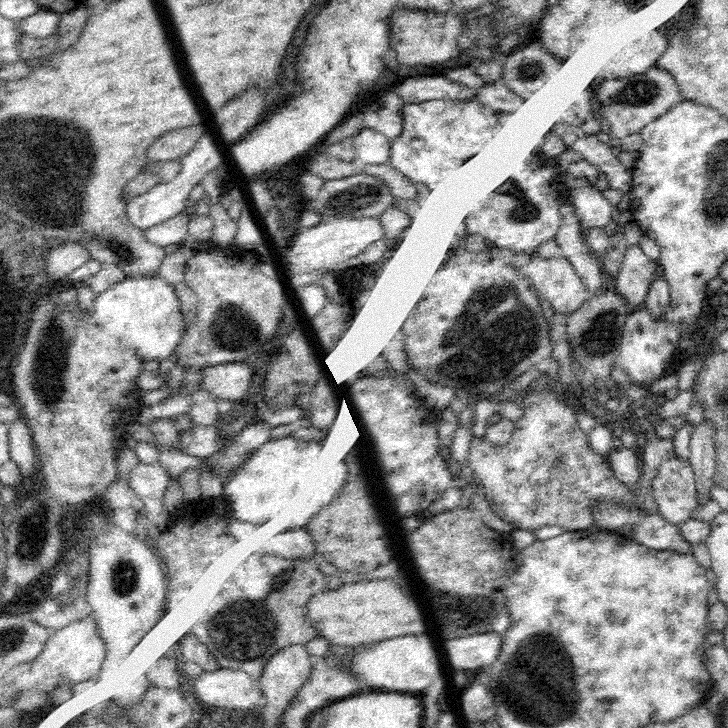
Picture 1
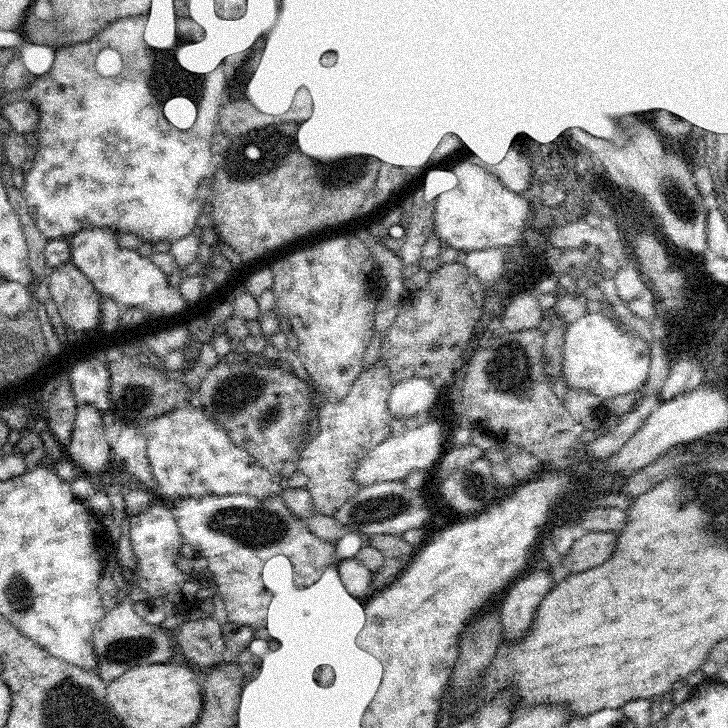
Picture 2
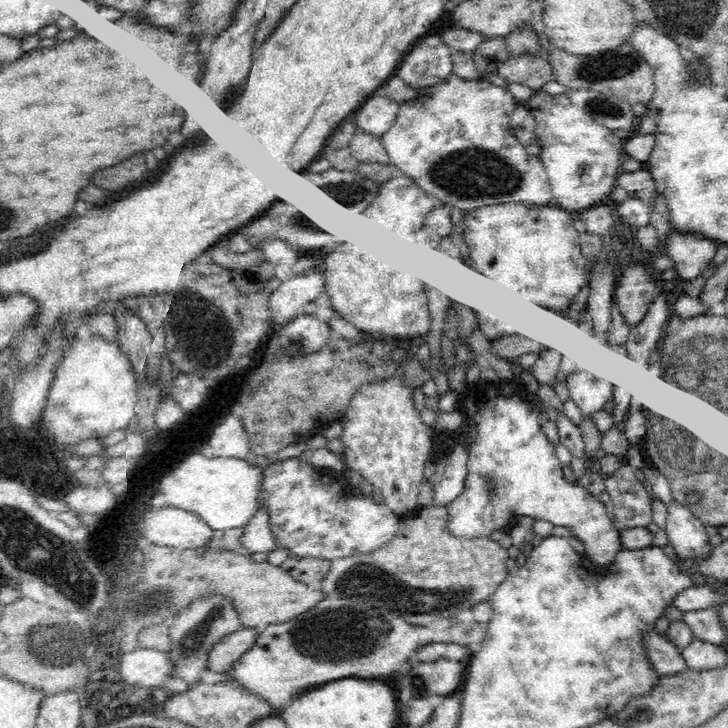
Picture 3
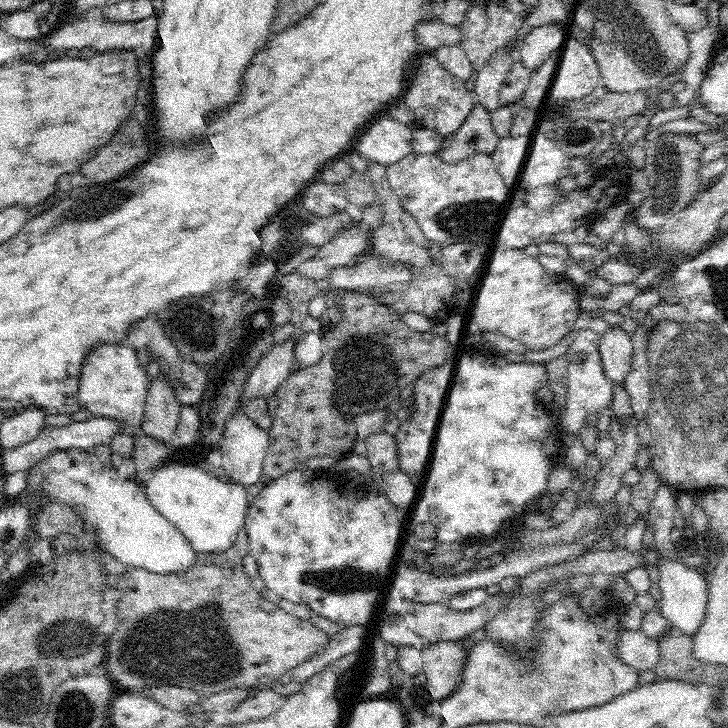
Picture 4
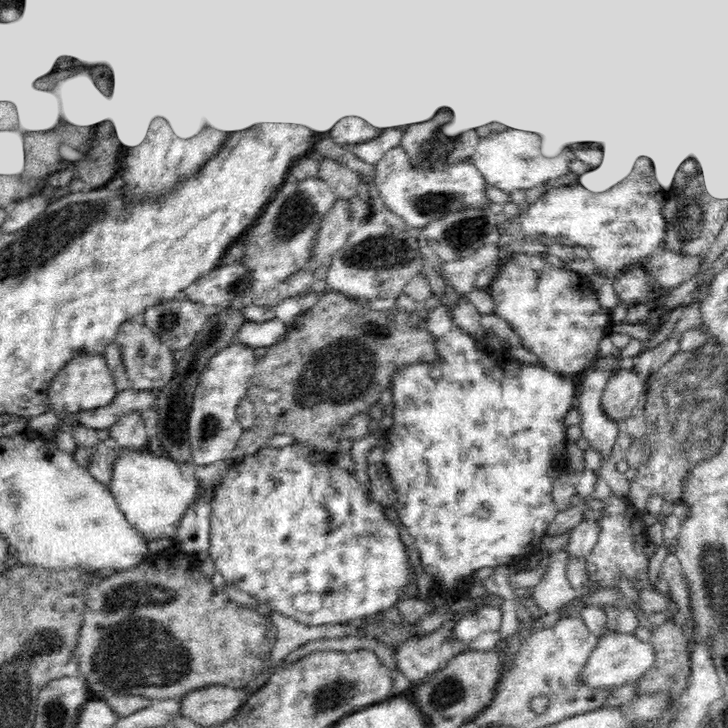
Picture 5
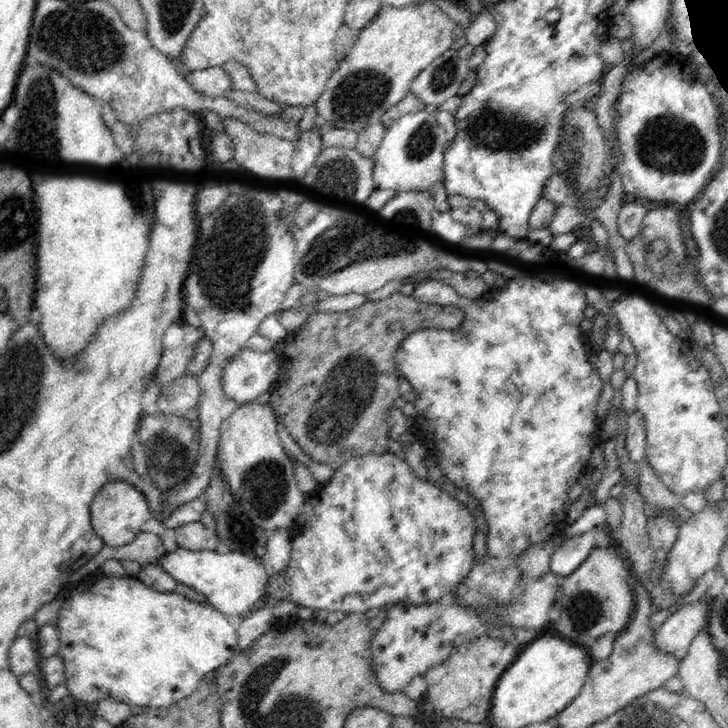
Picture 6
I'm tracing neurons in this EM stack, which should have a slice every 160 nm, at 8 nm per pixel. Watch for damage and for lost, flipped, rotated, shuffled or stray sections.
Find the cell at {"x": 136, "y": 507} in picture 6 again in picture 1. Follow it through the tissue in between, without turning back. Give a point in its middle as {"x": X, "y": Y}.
{"x": 144, "y": 307}

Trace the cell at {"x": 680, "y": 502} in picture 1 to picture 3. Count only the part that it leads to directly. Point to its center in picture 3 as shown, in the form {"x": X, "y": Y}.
{"x": 632, "y": 500}

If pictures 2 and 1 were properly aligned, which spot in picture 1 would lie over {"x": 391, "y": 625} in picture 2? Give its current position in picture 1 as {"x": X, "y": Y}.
{"x": 331, "y": 97}

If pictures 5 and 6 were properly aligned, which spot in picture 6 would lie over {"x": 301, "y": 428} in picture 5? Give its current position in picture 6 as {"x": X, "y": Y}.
{"x": 346, "y": 440}

